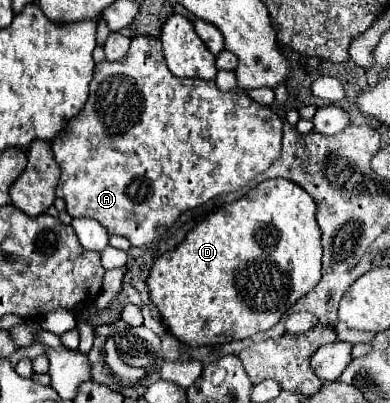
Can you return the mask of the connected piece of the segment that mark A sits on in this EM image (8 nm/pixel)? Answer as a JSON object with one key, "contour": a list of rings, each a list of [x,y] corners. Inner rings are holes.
{"contour":[[[133,37],[131,47],[129,47],[129,51],[123,59],[119,59],[115,63],[105,59],[105,61],[95,65],[95,77],[91,81],[89,99],[87,99],[83,111],[69,121],[65,133],[59,135],[51,145],[53,155],[57,151],[57,163],[61,167],[57,197],[61,197],[67,203],[67,213],[71,217],[95,219],[107,229],[109,235],[127,237],[131,245],[143,247],[143,245],[151,243],[153,239],[157,239],[159,235],[163,235],[177,221],[177,217],[183,211],[199,207],[199,205],[207,203],[209,199],[213,199],[221,193],[237,191],[239,187],[247,185],[255,175],[263,173],[281,155],[281,129],[283,129],[283,121],[271,107],[259,105],[247,93],[241,93],[241,91],[221,93],[217,89],[215,81],[205,83],[203,79],[177,79],[175,75],[169,75],[169,69],[165,67],[165,59],[161,55],[161,41],[157,37]]]}

